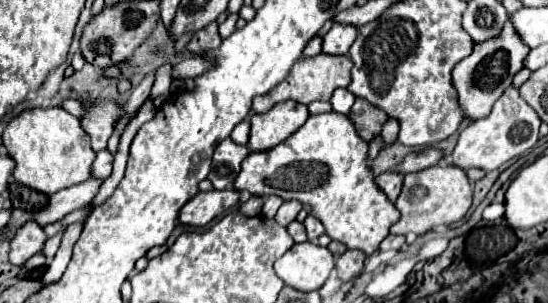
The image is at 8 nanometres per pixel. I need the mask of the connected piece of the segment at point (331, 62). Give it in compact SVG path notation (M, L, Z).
M317 54L313 58L299 58L295 66L289 70L287 78L277 84L269 94L257 96L253 100L253 112L261 114L271 110L275 104L293 100L299 104L311 104L315 100L329 100L335 88L347 88L351 82L351 60L349 56L329 56L329 54Z

